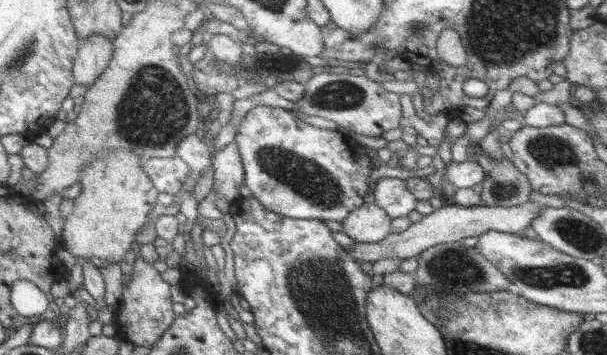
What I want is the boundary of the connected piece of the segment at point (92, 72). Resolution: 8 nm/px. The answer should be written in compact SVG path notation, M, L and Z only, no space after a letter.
M92 34L81 42L72 76L75 84L89 87L108 66L112 58L112 40L102 34Z

